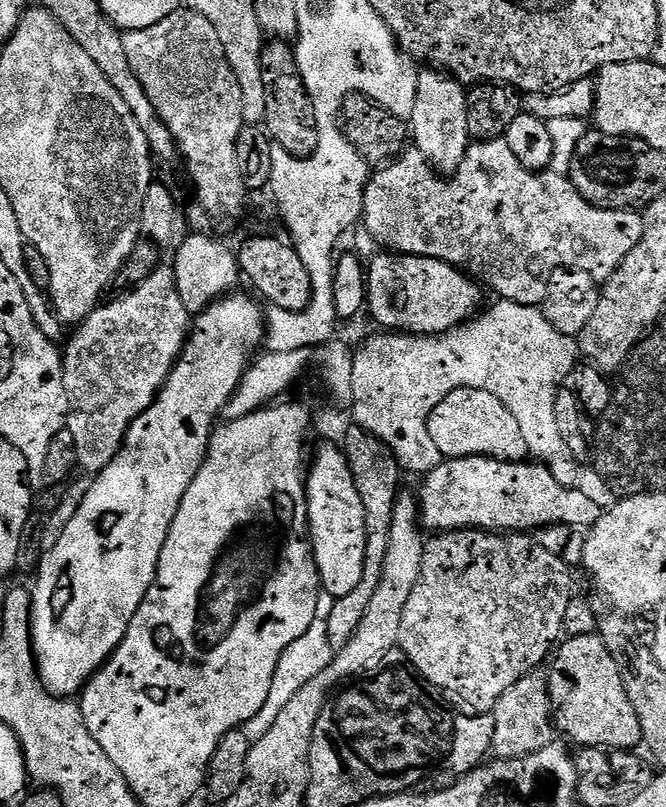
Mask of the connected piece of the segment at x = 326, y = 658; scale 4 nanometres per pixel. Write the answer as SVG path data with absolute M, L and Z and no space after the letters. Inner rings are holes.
M321 594L318 598L318 610L314 614L314 622L310 622L310 630L306 630L306 634L302 634L302 638L298 638L298 642L290 642L290 646L286 646L282 658L278 658L278 666L274 670L274 682L270 686L266 706L262 706L262 710L258 710L255 718L248 721L246 725L249 737L255 738L263 734L274 722L274 718L278 718L282 706L286 706L286 702L290 702L290 698L294 698L294 694L298 694L298 690L302 690L302 686L306 686L306 682L310 682L310 678L322 674L322 670L326 670L330 666L334 650L330 646L330 638L326 634L326 622L330 618L330 610L335 601L335 596Z

